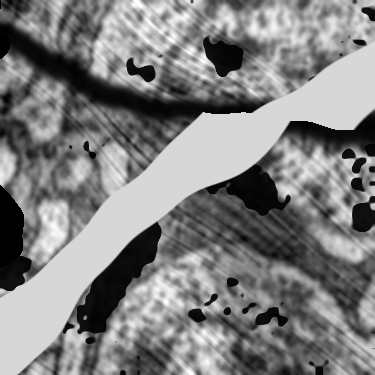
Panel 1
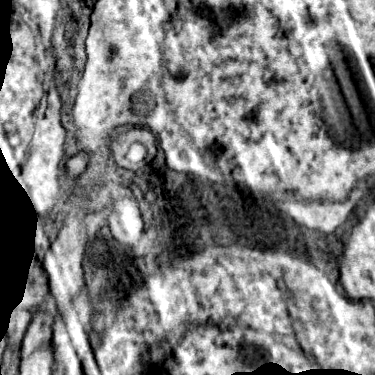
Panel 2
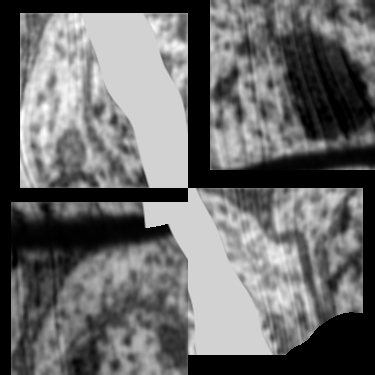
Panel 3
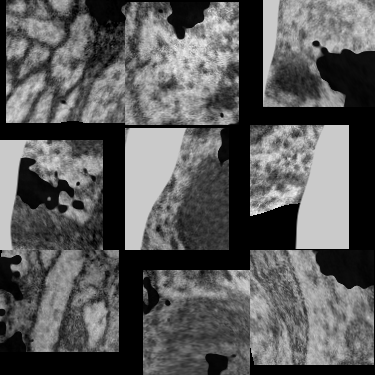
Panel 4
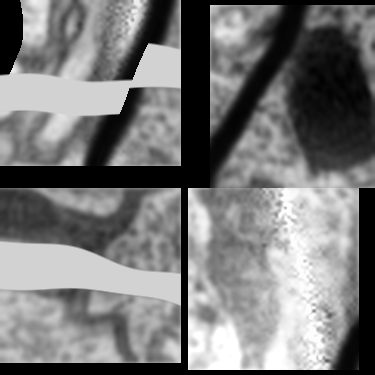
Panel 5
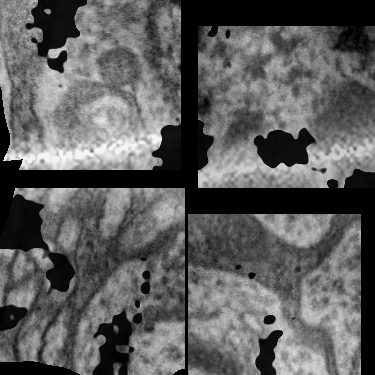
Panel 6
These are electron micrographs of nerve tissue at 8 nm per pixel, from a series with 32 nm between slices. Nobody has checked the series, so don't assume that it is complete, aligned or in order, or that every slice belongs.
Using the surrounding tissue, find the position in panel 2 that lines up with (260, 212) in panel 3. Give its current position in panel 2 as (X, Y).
(329, 272)

